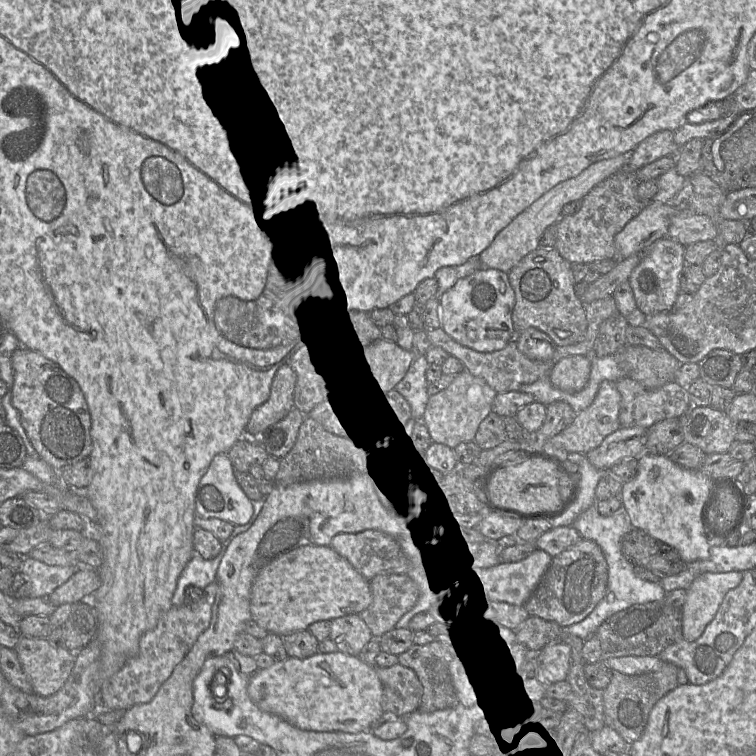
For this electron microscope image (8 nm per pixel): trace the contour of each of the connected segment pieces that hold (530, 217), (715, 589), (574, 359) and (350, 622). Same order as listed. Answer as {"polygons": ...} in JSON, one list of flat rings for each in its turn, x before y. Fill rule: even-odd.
{"polygons":[[[619,155,602,160,590,165,577,176,552,187,495,236,492,243,479,255,481,268,509,272,527,254,539,248,541,235,546,228,557,223,561,218,561,212,565,205,575,200,582,200,600,182,624,169,627,162,628,155]],[[743,572,704,573,687,589,682,607,682,637,688,642,697,640,714,619,725,595,737,587]],[[584,355,567,356,557,361,549,372,551,384,567,393,581,391,591,372,590,358]],[[352,614,331,621,331,640,337,645,338,651,359,656,362,649,374,637,359,614]]]}

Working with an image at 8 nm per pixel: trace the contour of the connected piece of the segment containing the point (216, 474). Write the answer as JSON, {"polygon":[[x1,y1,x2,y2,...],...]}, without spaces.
{"polygon":[[228,453,216,454,198,484,196,492,196,514,204,518,218,518,236,526,248,523,253,512,253,502,239,486]]}

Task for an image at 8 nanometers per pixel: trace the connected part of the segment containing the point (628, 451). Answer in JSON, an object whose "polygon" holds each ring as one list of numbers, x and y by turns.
{"polygon":[[622,428,608,435,603,442,586,454,589,462,598,470,610,471,618,462,638,458,645,453,647,429]]}

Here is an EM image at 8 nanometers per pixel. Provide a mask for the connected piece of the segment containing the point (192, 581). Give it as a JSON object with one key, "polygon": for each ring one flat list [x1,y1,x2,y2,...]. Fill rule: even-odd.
{"polygon":[[223,548,213,559,204,559,199,554,194,553,178,578,172,597,173,606,184,605,185,589,188,586,204,589,209,584,216,582,218,567,226,553,226,550]]}

